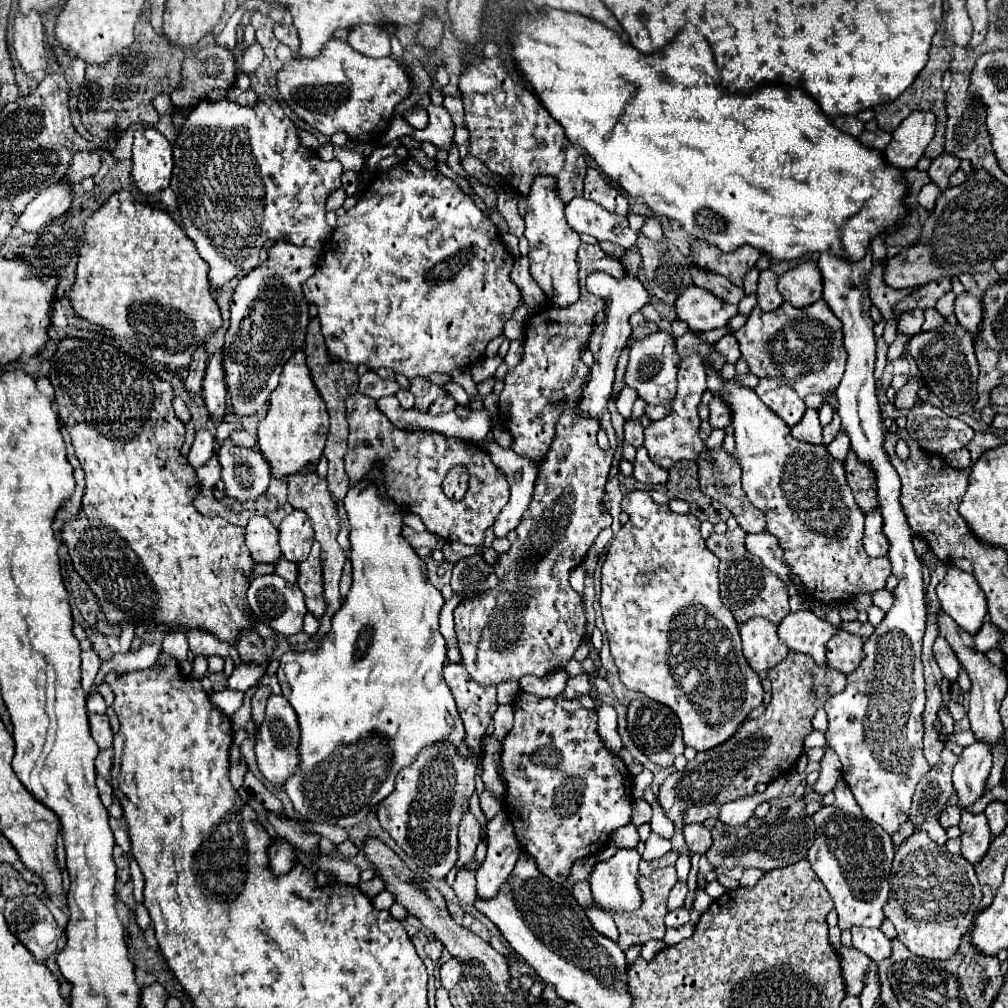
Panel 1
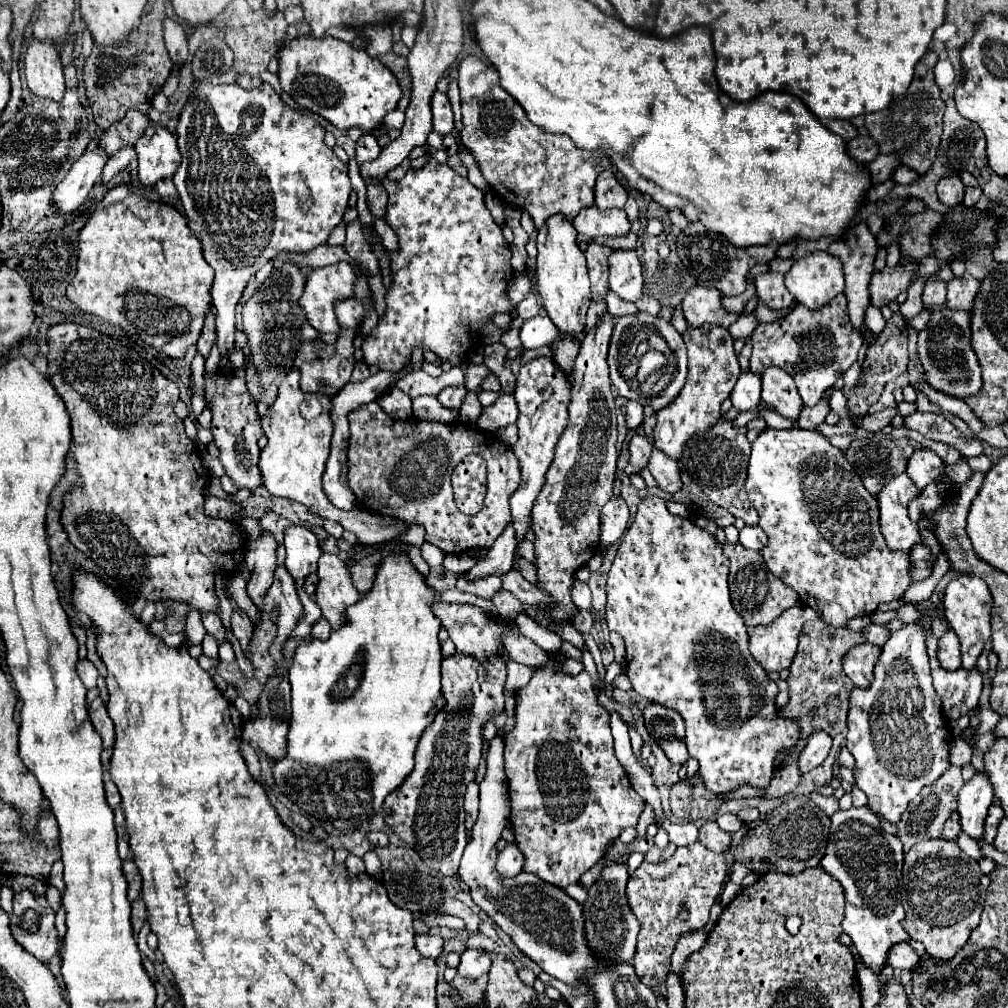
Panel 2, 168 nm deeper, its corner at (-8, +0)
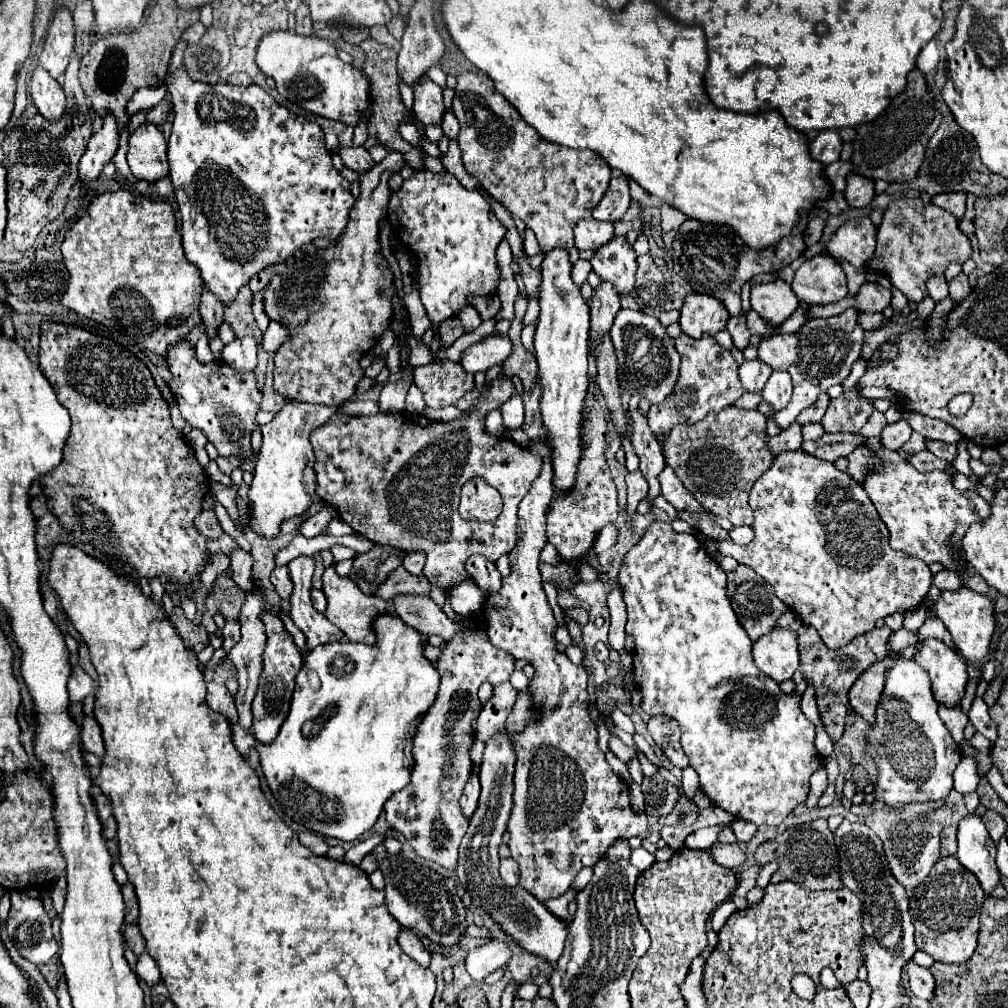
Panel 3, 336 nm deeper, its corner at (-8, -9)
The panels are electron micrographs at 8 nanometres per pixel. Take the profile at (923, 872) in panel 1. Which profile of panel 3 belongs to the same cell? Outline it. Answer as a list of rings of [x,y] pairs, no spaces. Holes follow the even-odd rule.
[[[942,857],[930,871],[924,883],[914,891],[910,915],[916,927],[916,945],[940,963],[964,963],[972,957],[978,945],[978,919],[984,901],[984,891],[970,871],[956,857]]]

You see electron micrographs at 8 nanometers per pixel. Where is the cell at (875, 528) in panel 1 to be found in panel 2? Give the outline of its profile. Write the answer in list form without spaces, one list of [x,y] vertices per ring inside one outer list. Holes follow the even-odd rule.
[[[906,474],[892,478],[878,494],[880,532],[890,550],[910,552],[912,546],[922,542],[918,526],[908,518],[908,502],[918,494],[920,490]]]

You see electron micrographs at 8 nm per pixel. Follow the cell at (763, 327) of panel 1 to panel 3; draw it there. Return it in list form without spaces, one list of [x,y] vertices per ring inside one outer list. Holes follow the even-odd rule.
[[[846,309],[840,315],[826,317],[826,319],[812,319],[808,321],[798,333],[792,335],[770,335],[764,337],[758,347],[758,357],[768,363],[772,369],[788,371],[794,390],[789,404],[782,410],[776,412],[774,421],[786,429],[794,419],[810,407],[818,393],[828,391],[832,385],[842,383],[852,369],[852,363],[858,359],[864,343],[864,331],[856,323],[858,313],[854,309]]]

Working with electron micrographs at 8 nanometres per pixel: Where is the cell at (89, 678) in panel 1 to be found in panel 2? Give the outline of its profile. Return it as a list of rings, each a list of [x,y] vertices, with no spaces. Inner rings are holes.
[[[84,658],[84,660],[78,662],[78,674],[80,674],[80,678],[82,678],[82,682],[84,682],[86,688],[94,688],[96,686],[98,670],[96,670],[96,666],[88,658]]]

